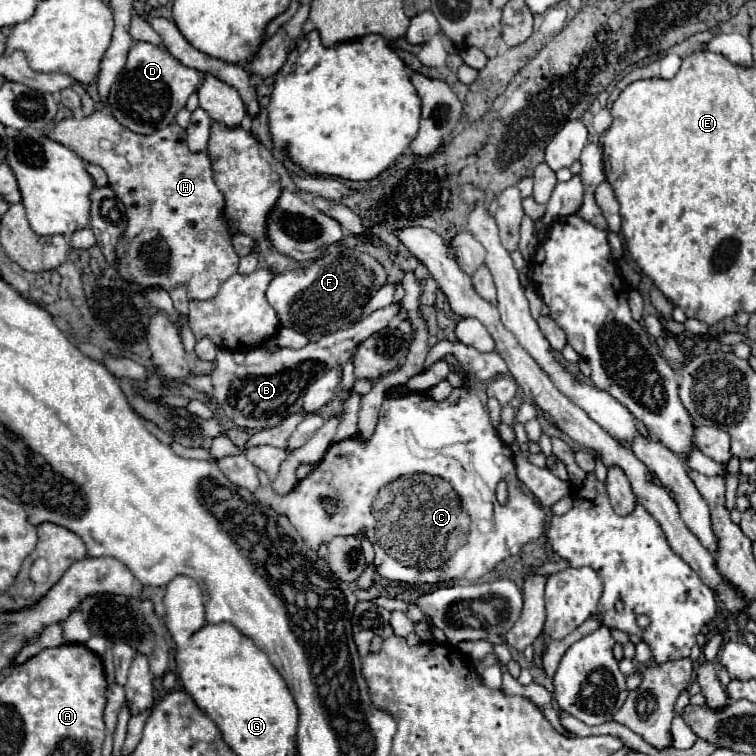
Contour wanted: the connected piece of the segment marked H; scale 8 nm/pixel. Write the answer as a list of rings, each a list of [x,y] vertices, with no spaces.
[[[94,111],[82,119],[62,119],[54,129],[44,131],[46,137],[74,149],[84,161],[100,165],[106,175],[110,189],[126,205],[128,227],[118,241],[118,273],[124,281],[132,283],[132,291],[142,291],[150,285],[162,285],[170,291],[174,285],[186,285],[190,299],[212,299],[216,297],[220,285],[230,279],[240,257],[236,255],[228,225],[224,219],[224,195],[214,183],[212,165],[208,153],[192,153],[186,145],[186,131],[170,123],[164,129],[156,129],[150,135],[138,135],[124,125],[120,125],[110,111]]]

